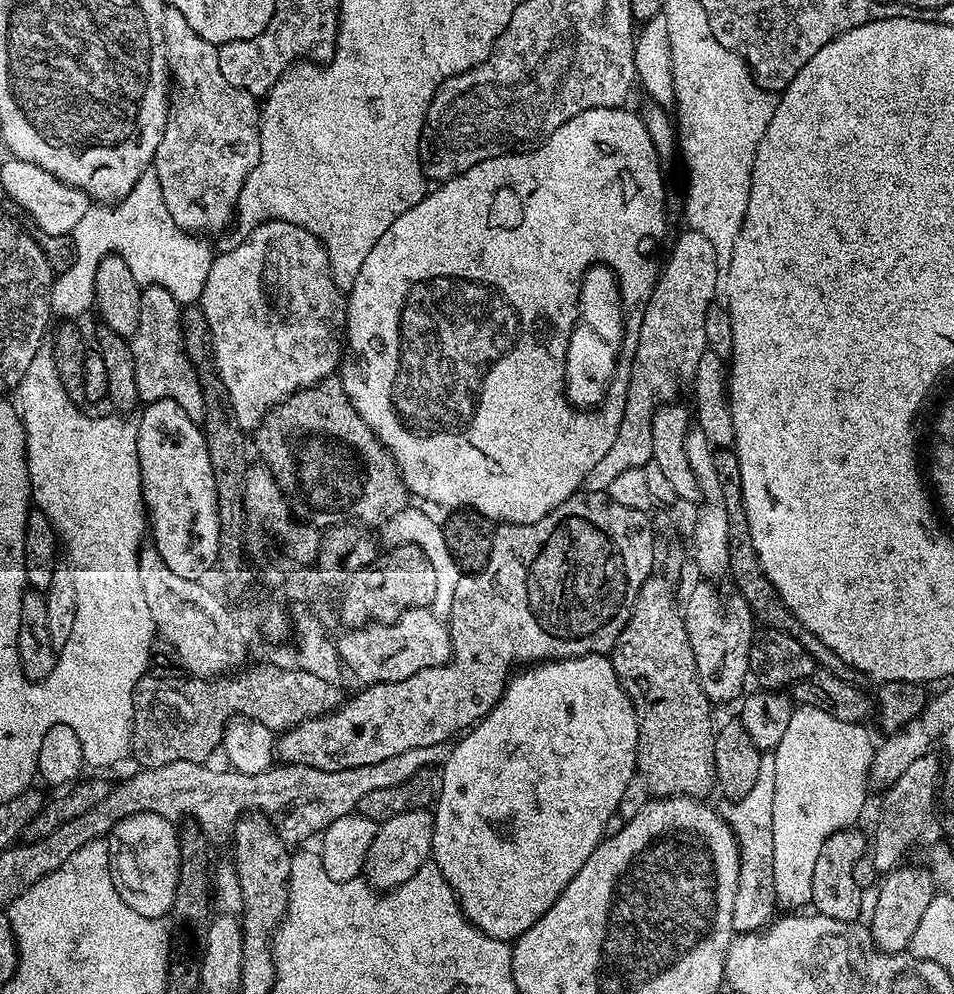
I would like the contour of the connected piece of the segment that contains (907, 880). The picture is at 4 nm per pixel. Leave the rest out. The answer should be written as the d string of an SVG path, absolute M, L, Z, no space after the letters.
M906 864L897 866L887 873L879 881L878 891L875 893L877 894L876 905L872 908L870 931L872 943L877 948L881 948L883 952L902 952L909 947L914 930L917 929L918 922L922 919L922 914L925 913L933 896L938 892L927 867L915 868L912 864Z

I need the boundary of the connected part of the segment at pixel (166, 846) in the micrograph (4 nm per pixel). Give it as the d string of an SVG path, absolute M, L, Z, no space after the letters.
M153 812L130 814L112 827L107 846L112 863L112 881L122 902L153 922L159 921L159 916L167 917L174 906L174 890L178 890L177 825Z

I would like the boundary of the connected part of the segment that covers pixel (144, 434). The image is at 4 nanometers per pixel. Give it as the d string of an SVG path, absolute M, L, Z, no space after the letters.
M159 400L143 410L145 412L138 419L136 441L151 543L158 554L162 554L162 562L166 562L174 574L203 581L204 575L218 564L218 490L214 490L214 466L210 466L203 427L192 420L190 414L178 406L178 402Z

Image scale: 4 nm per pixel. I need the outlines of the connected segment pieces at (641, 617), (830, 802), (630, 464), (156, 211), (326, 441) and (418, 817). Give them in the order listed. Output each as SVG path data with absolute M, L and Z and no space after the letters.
M653 574L642 582L642 590L638 590L638 598L622 634L618 634L616 644L612 647L610 659L616 676L620 680L620 685L624 688L624 693L630 698L630 702L636 711L636 721L638 722L638 742L636 743L636 770L639 779L644 779L644 784L649 788L651 795L656 798L666 796L695 796L697 798L707 797L707 792L714 788L716 778L716 767L714 766L714 723L712 724L713 705L706 698L702 686L696 677L696 667L694 666L694 650L690 650L690 642L686 638L686 626L681 609L678 607L678 596L672 593L669 577L667 575Z
M809 704L797 707L790 718L790 726L786 726L786 734L782 737L782 742L778 742L775 748L775 785L774 785L774 802L773 802L773 870L774 870L774 894L776 903L784 910L800 910L803 904L807 905L812 898L812 879L814 878L814 862L818 859L818 853L822 851L822 846L830 834L834 834L843 828L851 828L857 823L856 819L864 812L864 803L868 800L870 785L868 782L868 771L874 751L874 739L867 732L864 724L851 724L850 722L841 722L840 719L834 718L834 714L826 714L826 710L818 710Z
M684 230L684 233L677 238L672 244L672 253L668 256L668 261L663 261L662 267L659 269L656 285L652 291L652 297L650 302L645 306L644 313L642 314L642 326L638 330L638 350L634 350L634 362L630 366L630 386L626 390L626 411L622 413L622 426L618 426L618 434L614 438L614 443L610 445L610 450L594 465L594 470L590 470L590 474L586 474L584 479L584 488L590 492L604 492L610 486L610 482L614 482L614 478L618 478L618 474L622 474L626 470L634 470L635 468L644 469L647 464L652 463L652 439L650 438L650 426L652 425L652 419L654 414L664 404L671 404L677 399L676 396L680 392L680 380L676 377L676 368L682 375L691 377L696 371L698 366L698 358L702 358L702 354L708 351L708 343L706 342L706 314L708 309L713 307L714 301L712 300L716 296L716 288L718 292L718 285L721 283L722 274L718 270L718 262L716 261L716 255L714 254L714 246L710 246L708 239L703 234L691 230Z
M155 171L142 173L126 198L114 204L89 206L70 235L74 242L74 262L70 270L59 273L52 281L52 310L57 317L76 318L72 316L80 316L93 307L98 266L102 258L113 254L123 258L126 266L130 266L130 274L134 274L141 286L162 286L170 290L182 306L195 305L204 293L214 251L207 239L183 232L174 218L170 218Z
M329 378L311 388L303 388L301 392L296 392L292 396L288 396L280 404L275 404L268 415L264 417L263 422L254 429L256 436L256 444L254 440L254 452L259 459L271 470L274 478L278 482L278 486L284 491L288 497L288 507L292 509L293 517L299 518L305 524L315 524L321 530L328 529L333 525L342 525L349 522L355 522L363 526L379 526L385 520L389 520L394 514L398 514L402 509L409 507L410 493L408 487L404 485L404 479L400 476L400 471L396 468L394 458L387 450L384 444L370 430L370 426L366 426L366 422L358 414L358 410L354 410L354 406L350 402L350 398L346 394L344 385L339 379Z
M419 808L383 821L376 829L374 842L370 842L363 879L377 890L391 890L414 878L420 867L429 863L432 855L432 818L433 813L429 809Z

